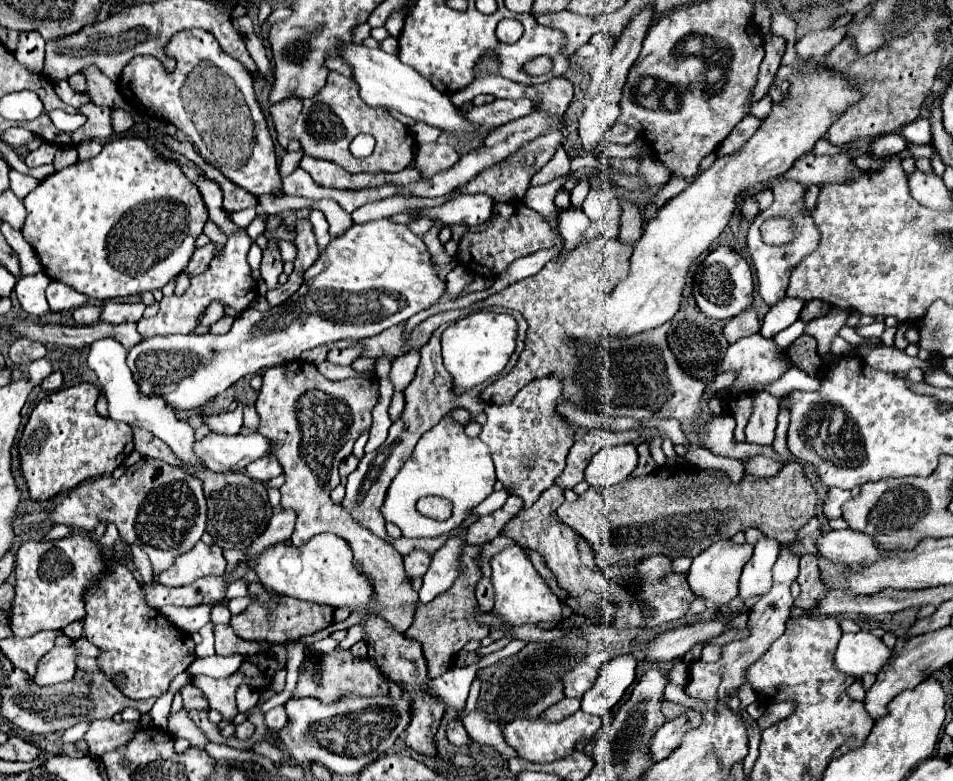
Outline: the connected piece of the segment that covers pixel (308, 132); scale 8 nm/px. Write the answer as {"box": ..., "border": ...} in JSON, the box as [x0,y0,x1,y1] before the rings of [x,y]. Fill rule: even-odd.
{"box":[270,72,414,174],"border":[[[338,72],[328,74],[326,86],[312,98],[312,100],[282,100],[280,104],[274,104],[270,108],[270,116],[276,128],[276,140],[282,148],[296,138],[302,144],[302,150],[306,156],[330,160],[342,166],[350,174],[358,172],[400,172],[406,166],[410,166],[414,158],[414,136],[406,128],[404,138],[404,126],[388,114],[384,108],[370,108],[360,100],[358,84],[356,80],[350,80]],[[360,132],[372,134],[376,138],[376,148],[368,158],[354,158],[350,152],[350,142]]]}

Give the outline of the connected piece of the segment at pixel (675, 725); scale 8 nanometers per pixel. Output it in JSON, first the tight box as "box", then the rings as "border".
{"box":[650,712,702,762],"border":[[[688,712],[688,714],[680,716],[678,720],[666,722],[664,726],[660,726],[650,744],[650,758],[654,762],[658,762],[664,756],[668,756],[668,752],[672,752],[672,748],[676,748],[676,744],[680,744],[684,732],[694,726],[700,726],[700,720],[702,720],[702,716],[698,712]]]}

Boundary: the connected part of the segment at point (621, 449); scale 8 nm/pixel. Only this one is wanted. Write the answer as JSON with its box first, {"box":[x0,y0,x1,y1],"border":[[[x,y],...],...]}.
{"box":[584,444,638,488],"border":[[[634,444],[602,448],[586,466],[584,480],[590,486],[608,488],[630,476],[638,464],[638,452]]]}

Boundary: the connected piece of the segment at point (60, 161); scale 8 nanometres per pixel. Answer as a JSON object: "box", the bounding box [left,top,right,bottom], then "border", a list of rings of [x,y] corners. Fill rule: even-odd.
{"box":[54,146,78,170],"border":[[[58,146],[56,150],[56,156],[54,156],[54,168],[56,170],[62,170],[70,164],[76,164],[78,162],[78,152],[76,152],[76,146],[72,148],[64,148],[64,146]]]}

